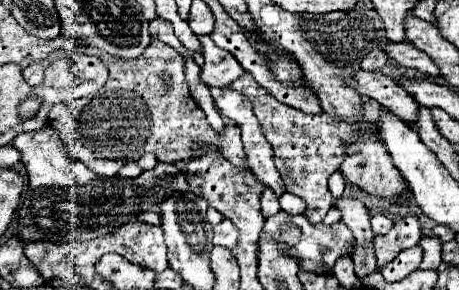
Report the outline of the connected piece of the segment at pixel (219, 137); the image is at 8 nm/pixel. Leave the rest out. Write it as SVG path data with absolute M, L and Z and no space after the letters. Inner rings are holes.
M155 39L139 59L125 61L125 59L107 57L105 65L109 69L109 81L101 87L101 93L97 93L93 97L83 97L71 105L55 105L49 113L48 123L59 131L61 141L65 145L65 151L69 153L71 159L81 161L83 165L87 165L91 171L95 171L101 177L113 177L121 167L115 163L137 161L141 157L141 153L147 153L147 151L155 153L161 163L177 163L177 161L185 161L185 159L195 157L195 151L201 147L215 145L227 161L231 161L239 167L247 165L239 127L229 125L221 133L215 133L211 129L205 113L201 111L201 107L195 103L195 99L189 93L185 73L183 73L185 61L173 47ZM163 73L171 75L171 83L169 83L171 89L169 91L165 91L165 81L161 79Z

